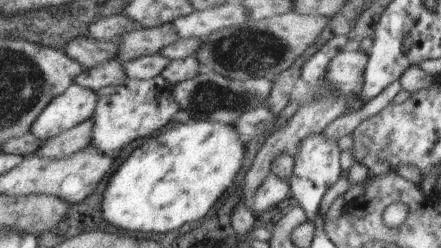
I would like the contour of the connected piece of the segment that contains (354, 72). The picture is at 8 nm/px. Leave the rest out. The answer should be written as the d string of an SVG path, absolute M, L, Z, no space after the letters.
M340 51L322 72L344 95L358 96L364 84L363 72L369 56L364 51Z

